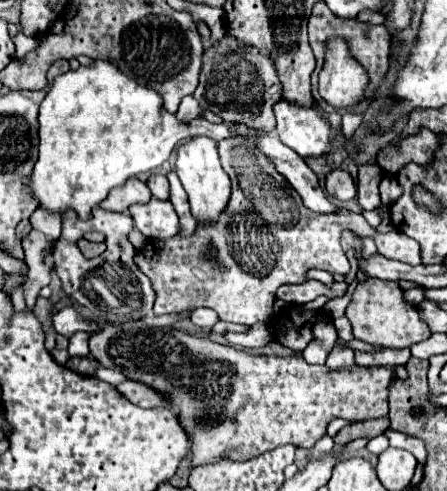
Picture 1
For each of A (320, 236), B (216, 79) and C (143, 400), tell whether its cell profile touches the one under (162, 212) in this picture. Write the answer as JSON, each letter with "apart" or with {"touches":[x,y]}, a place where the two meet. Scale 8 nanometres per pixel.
{"A":{"touches":[163,239]},"B":"apart","C":"apart"}

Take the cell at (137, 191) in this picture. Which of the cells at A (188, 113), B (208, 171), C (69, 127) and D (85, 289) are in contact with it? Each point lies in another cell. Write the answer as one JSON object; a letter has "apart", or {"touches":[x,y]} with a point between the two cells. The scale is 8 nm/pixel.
{"A":"apart","B":"apart","C":{"touches":[117,186]},"D":{"touches":[111,210]}}

